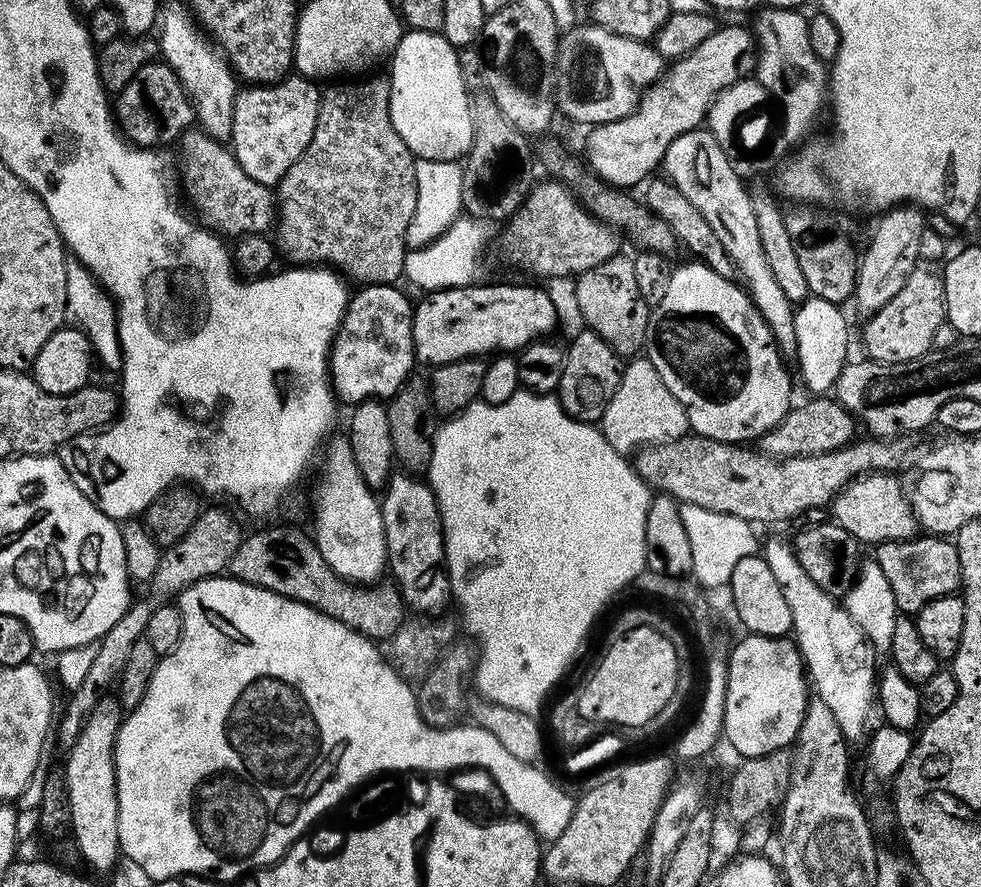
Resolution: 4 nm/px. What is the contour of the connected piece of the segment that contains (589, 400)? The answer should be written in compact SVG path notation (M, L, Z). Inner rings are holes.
M583 331L566 344L562 382L558 382L554 395L567 416L596 424L602 414L606 414L606 406L610 406L610 398L614 398L614 390L618 390L618 382L622 382L625 361L598 333Z

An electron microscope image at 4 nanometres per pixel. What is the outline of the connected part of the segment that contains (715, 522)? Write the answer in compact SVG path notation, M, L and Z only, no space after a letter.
M693 504L683 505L680 509L682 522L686 522L686 534L692 539L694 550L694 579L701 588L724 588L730 574L734 574L734 566L742 562L742 558L757 555L758 540L753 525L742 518L734 518L730 514L718 514L714 510L706 510Z

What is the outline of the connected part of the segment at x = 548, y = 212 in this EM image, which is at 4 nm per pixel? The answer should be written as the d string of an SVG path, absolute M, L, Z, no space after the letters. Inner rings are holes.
M553 178L542 181L533 192L531 189L527 193L522 211L511 217L507 225L509 228L504 232L504 256L510 263L529 268L536 276L570 275L571 277L586 270L594 270L594 266L606 262L621 251L620 244L616 241L617 233L592 215L578 199L577 193L573 189L571 192L568 188L571 187L567 183Z

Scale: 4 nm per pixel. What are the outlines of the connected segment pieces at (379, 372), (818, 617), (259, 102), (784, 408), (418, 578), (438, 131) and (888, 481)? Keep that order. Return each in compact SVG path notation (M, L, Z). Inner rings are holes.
M366 284L359 290L356 290L360 292L353 291L351 293L348 308L345 310L344 316L340 320L340 325L336 331L336 337L332 340L332 350L328 353L328 374L332 381L332 391L343 403L345 400L348 406L355 406L364 400L373 398L390 398L408 381L408 377L413 375L414 368L412 368L412 364L415 365L417 363L416 351L414 350L414 338L412 337L412 309L414 304L413 301L408 301L398 289L399 287L391 284Z
M780 536L770 537L765 544L763 541L762 555L774 578L778 578L782 594L786 594L792 615L794 643L800 649L815 695L830 706L830 714L838 720L845 740L863 741L866 736L864 727L868 724L868 715L874 712L874 697L878 692L876 649L868 643L864 631L852 621L841 601L810 582L810 574L802 570L796 549L789 541L787 544Z
M289 74L274 84L244 86L237 91L230 147L241 169L254 182L279 185L286 170L302 158L306 146L310 146L310 138L314 138L321 95L321 89L313 81L299 74Z
M677 263L673 267L670 274L670 286L667 288L665 296L662 297L662 302L658 302L651 309L648 317L646 358L654 366L654 370L658 370L658 378L662 378L662 382L666 382L666 390L670 390L670 394L674 394L674 398L678 398L678 402L682 402L682 406L686 410L688 427L695 435L717 440L719 444L743 445L745 442L759 441L760 437L766 435L771 428L778 426L778 422L782 422L782 418L794 404L794 399L792 400L792 380L788 377L787 366L784 365L786 363L785 357L780 349L776 347L776 340L772 336L770 326L764 321L762 314L758 314L758 310L752 305L752 300L747 292L737 281L722 278L722 274L714 274L714 270L710 270L710 266L705 264L691 263Z
M396 470L389 476L379 502L388 547L387 567L390 569L390 576L392 572L391 579L400 589L400 597L404 599L405 609L420 618L439 617L443 613L440 611L452 600L452 587L444 559L444 523L440 517L436 496L432 492L432 485L419 475Z
M408 30L403 33L395 52L390 57L390 122L398 130L398 138L406 142L413 157L430 160L459 161L467 157L472 149L474 126L468 101L468 87L462 78L460 54L440 32L418 32Z
M873 472L867 476L857 476L851 480L843 492L832 499L830 516L835 523L859 540L861 545L875 546L887 540L910 540L917 535L916 515L908 501L908 492L896 481L895 475Z

